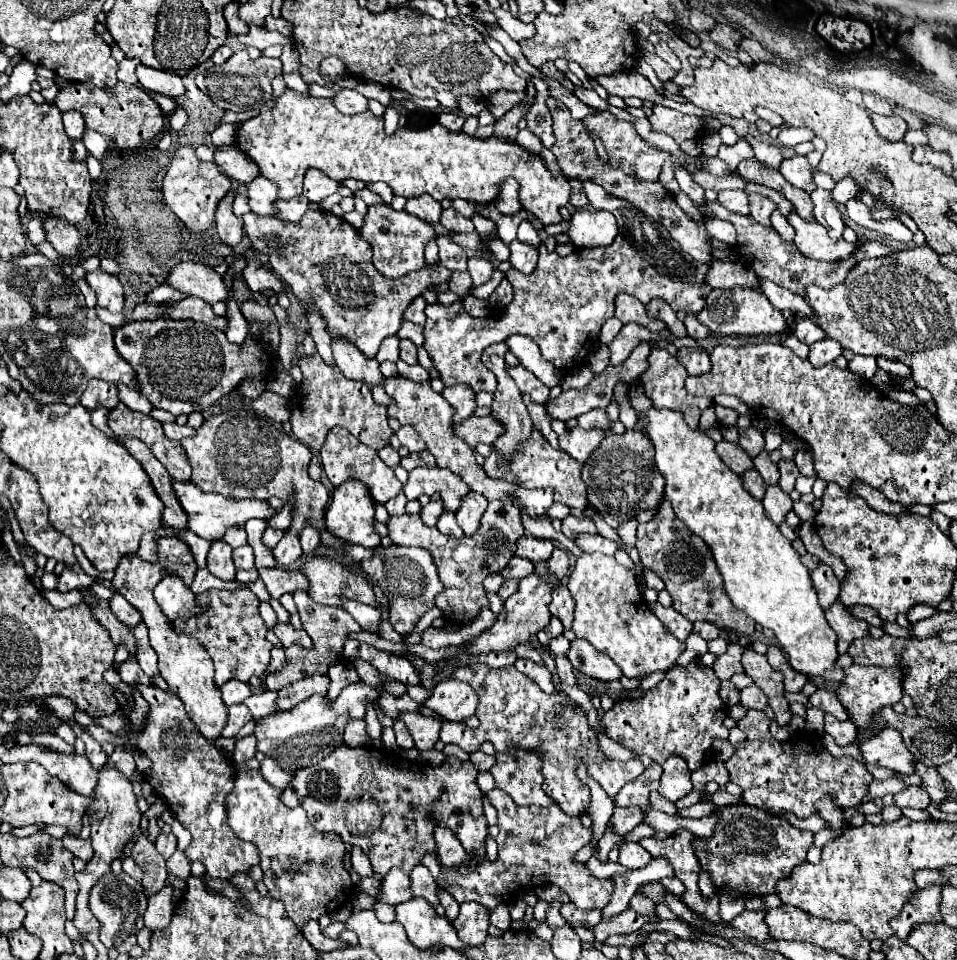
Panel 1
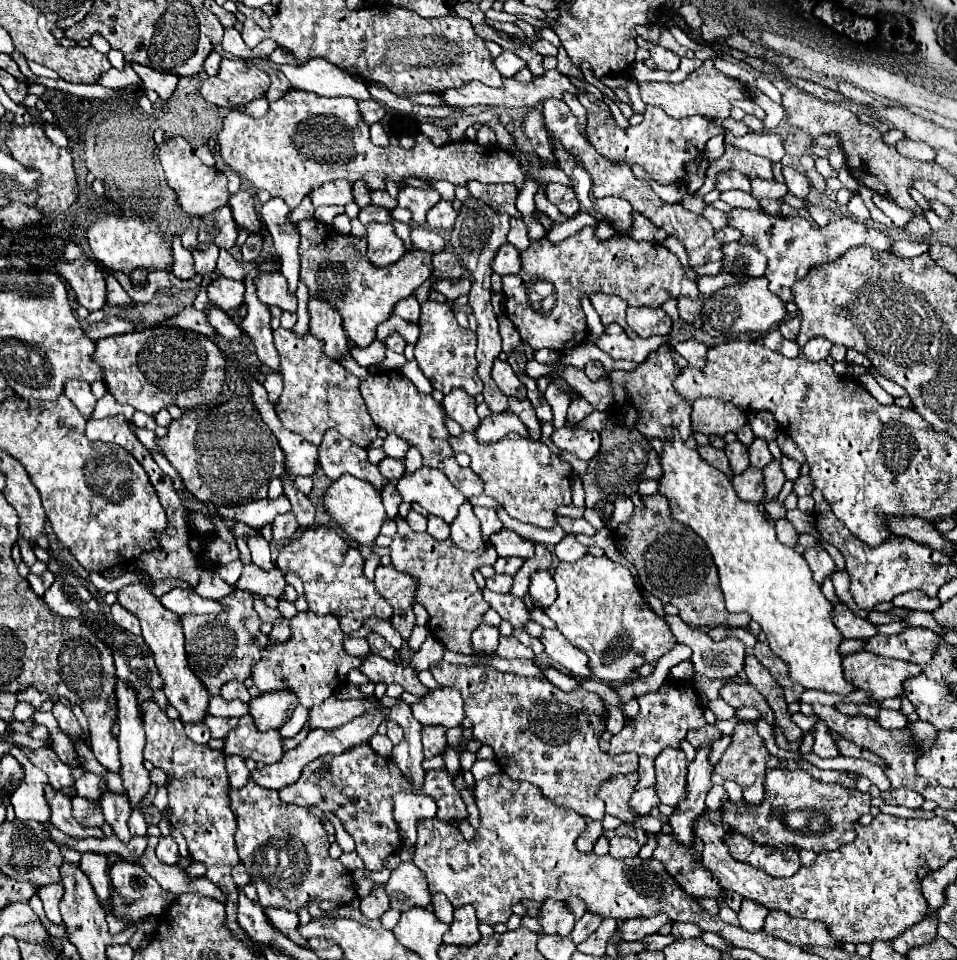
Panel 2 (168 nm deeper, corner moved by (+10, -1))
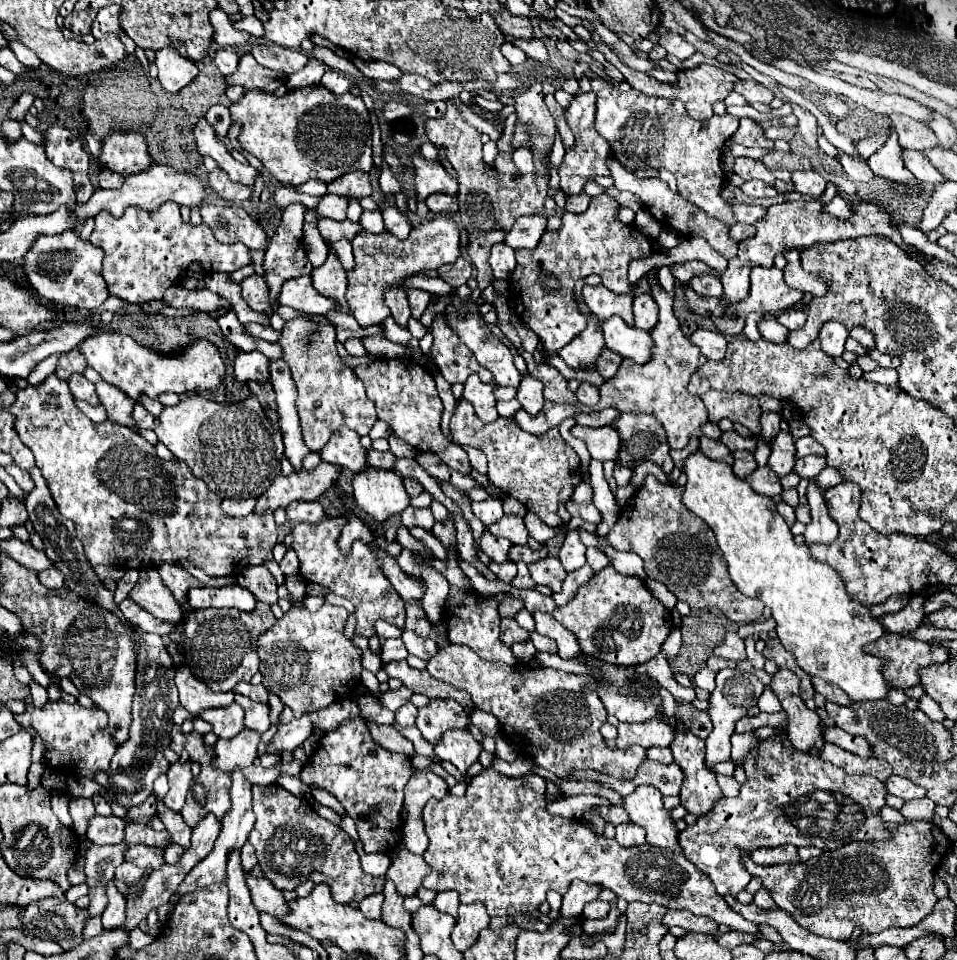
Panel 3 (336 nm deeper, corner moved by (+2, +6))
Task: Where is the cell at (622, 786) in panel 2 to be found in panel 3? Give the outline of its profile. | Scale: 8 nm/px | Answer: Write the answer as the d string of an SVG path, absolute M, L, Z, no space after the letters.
M637 787L629 797L625 797L623 807L633 823L645 827L649 845L683 855L683 849L679 845L679 831L671 819L671 813L663 807L661 793L655 787Z

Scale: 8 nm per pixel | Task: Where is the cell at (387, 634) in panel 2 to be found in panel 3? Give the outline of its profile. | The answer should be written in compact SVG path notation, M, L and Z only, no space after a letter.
M403 631L403 643L405 643L405 647L407 647L409 653L417 655L417 657L423 659L423 661L429 661L429 659L435 657L435 653L439 651L437 641L433 641L433 639L423 639L423 637L415 635L413 631Z

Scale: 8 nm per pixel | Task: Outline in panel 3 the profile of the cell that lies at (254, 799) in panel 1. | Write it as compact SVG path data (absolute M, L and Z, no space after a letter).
M279 785L253 787L253 813L257 817L249 841L257 851L263 875L277 889L295 889L301 881L327 883L337 903L361 901L371 893L381 893L385 879L363 873L351 837L335 823L321 819L305 799L299 799Z

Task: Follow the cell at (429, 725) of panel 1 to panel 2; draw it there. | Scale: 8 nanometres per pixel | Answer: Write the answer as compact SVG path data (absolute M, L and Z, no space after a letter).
M421 728L421 738L423 738L425 758L441 754L445 750L445 746L447 746L445 728Z

